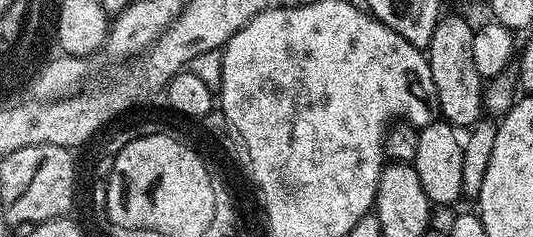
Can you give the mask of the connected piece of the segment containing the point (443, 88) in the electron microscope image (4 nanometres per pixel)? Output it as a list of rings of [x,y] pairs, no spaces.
[[[444,16],[433,31],[431,44],[425,50],[429,71],[433,75],[435,105],[442,120],[452,127],[470,127],[484,116],[484,78],[479,76],[477,63],[473,63],[473,25],[461,17]]]

